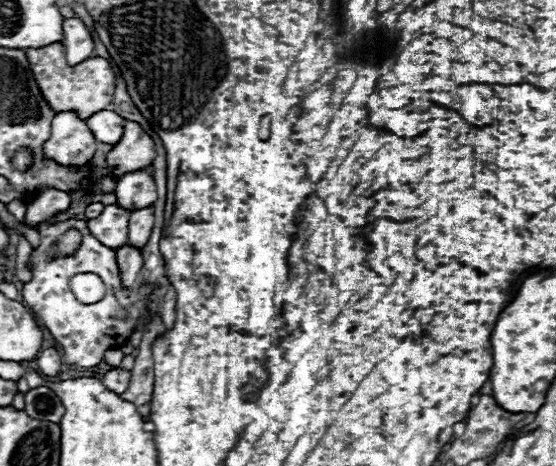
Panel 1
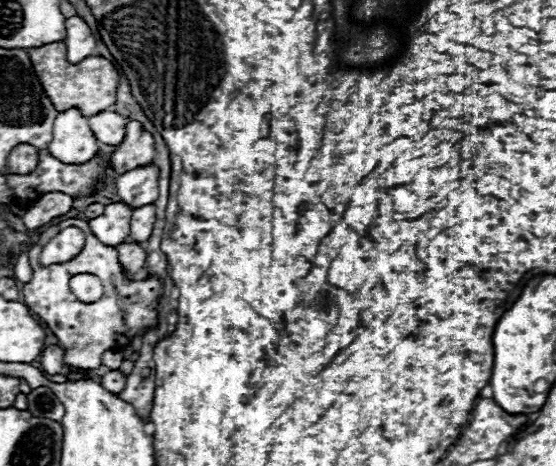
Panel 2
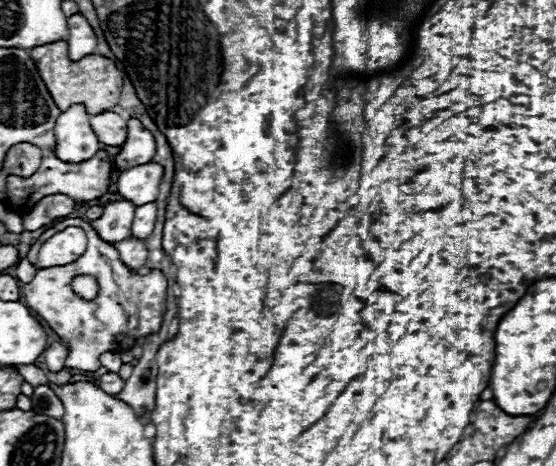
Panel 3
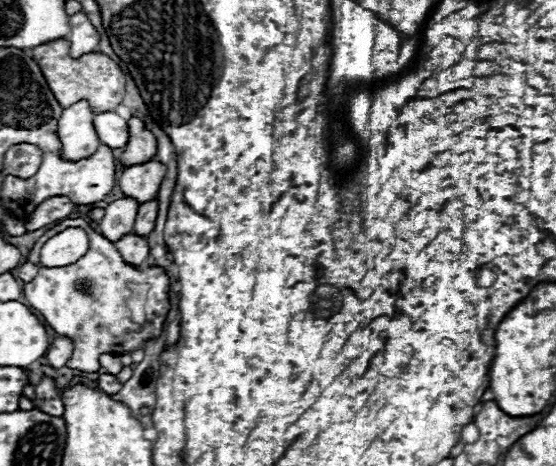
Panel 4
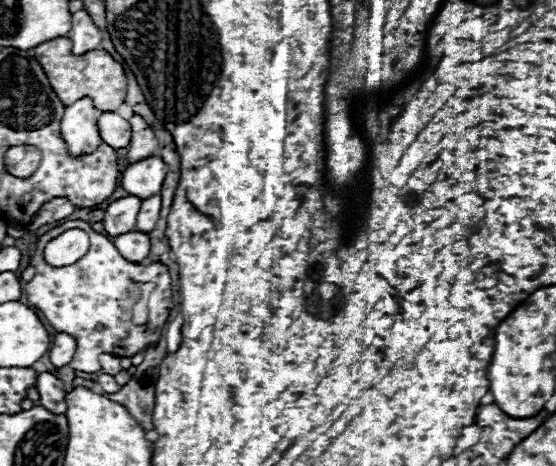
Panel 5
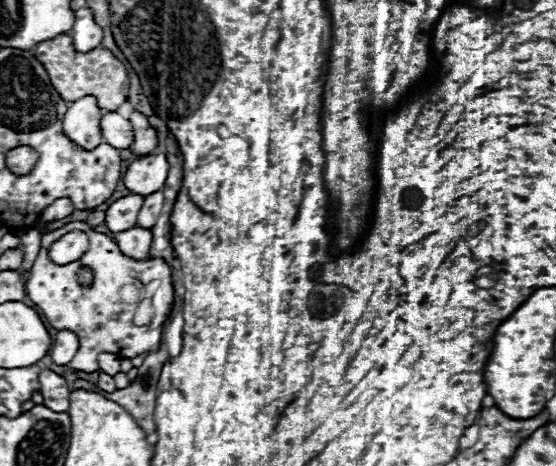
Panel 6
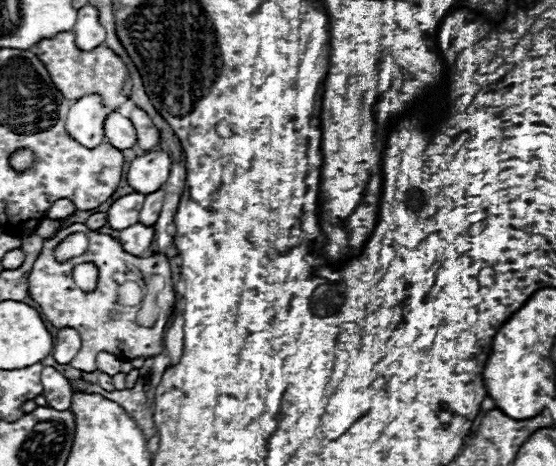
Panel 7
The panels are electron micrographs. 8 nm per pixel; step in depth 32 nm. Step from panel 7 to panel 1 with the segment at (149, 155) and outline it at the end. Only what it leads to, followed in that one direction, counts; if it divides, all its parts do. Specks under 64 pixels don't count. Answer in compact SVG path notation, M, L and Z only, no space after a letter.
M148 170L128 172L116 180L118 206L126 210L140 210L142 206L152 206L158 198L154 176Z

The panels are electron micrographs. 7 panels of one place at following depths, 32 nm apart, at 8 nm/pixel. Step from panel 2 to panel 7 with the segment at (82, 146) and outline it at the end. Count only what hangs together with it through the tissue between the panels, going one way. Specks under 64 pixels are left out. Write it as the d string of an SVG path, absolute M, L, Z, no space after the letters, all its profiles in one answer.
M88 94L76 100L66 116L68 134L86 148L98 146L104 136L104 120L110 114L110 108L102 104L102 96Z

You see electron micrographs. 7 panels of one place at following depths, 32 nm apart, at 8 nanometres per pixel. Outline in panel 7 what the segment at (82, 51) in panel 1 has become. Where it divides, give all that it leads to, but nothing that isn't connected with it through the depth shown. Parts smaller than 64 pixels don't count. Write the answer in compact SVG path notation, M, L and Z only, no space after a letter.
M90 4L78 10L78 20L72 30L76 34L76 46L80 50L92 50L100 46L106 38L106 30L98 20L98 8Z

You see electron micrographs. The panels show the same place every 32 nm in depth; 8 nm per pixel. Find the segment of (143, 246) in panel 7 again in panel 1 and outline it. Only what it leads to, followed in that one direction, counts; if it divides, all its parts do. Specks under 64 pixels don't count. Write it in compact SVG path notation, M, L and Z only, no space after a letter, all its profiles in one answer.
M124 244L116 250L118 254L118 266L122 270L122 282L126 288L130 288L136 278L138 278L138 272L142 270L144 266L144 258L142 258L142 250L140 248L134 248L130 244Z

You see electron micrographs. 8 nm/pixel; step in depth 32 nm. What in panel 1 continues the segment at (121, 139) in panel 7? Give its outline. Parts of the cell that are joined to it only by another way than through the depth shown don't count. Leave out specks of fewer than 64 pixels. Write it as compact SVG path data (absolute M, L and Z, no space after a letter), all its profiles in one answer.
M102 110L102 112L96 112L94 116L90 116L86 120L88 128L92 130L92 134L96 136L96 140L104 142L104 144L118 144L122 134L124 134L124 124L126 124L126 118L118 116L116 112L110 112L110 110Z

